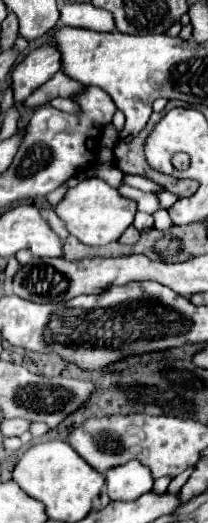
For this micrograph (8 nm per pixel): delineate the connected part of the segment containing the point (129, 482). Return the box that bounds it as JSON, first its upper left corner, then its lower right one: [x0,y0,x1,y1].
[106,460,154,500]

